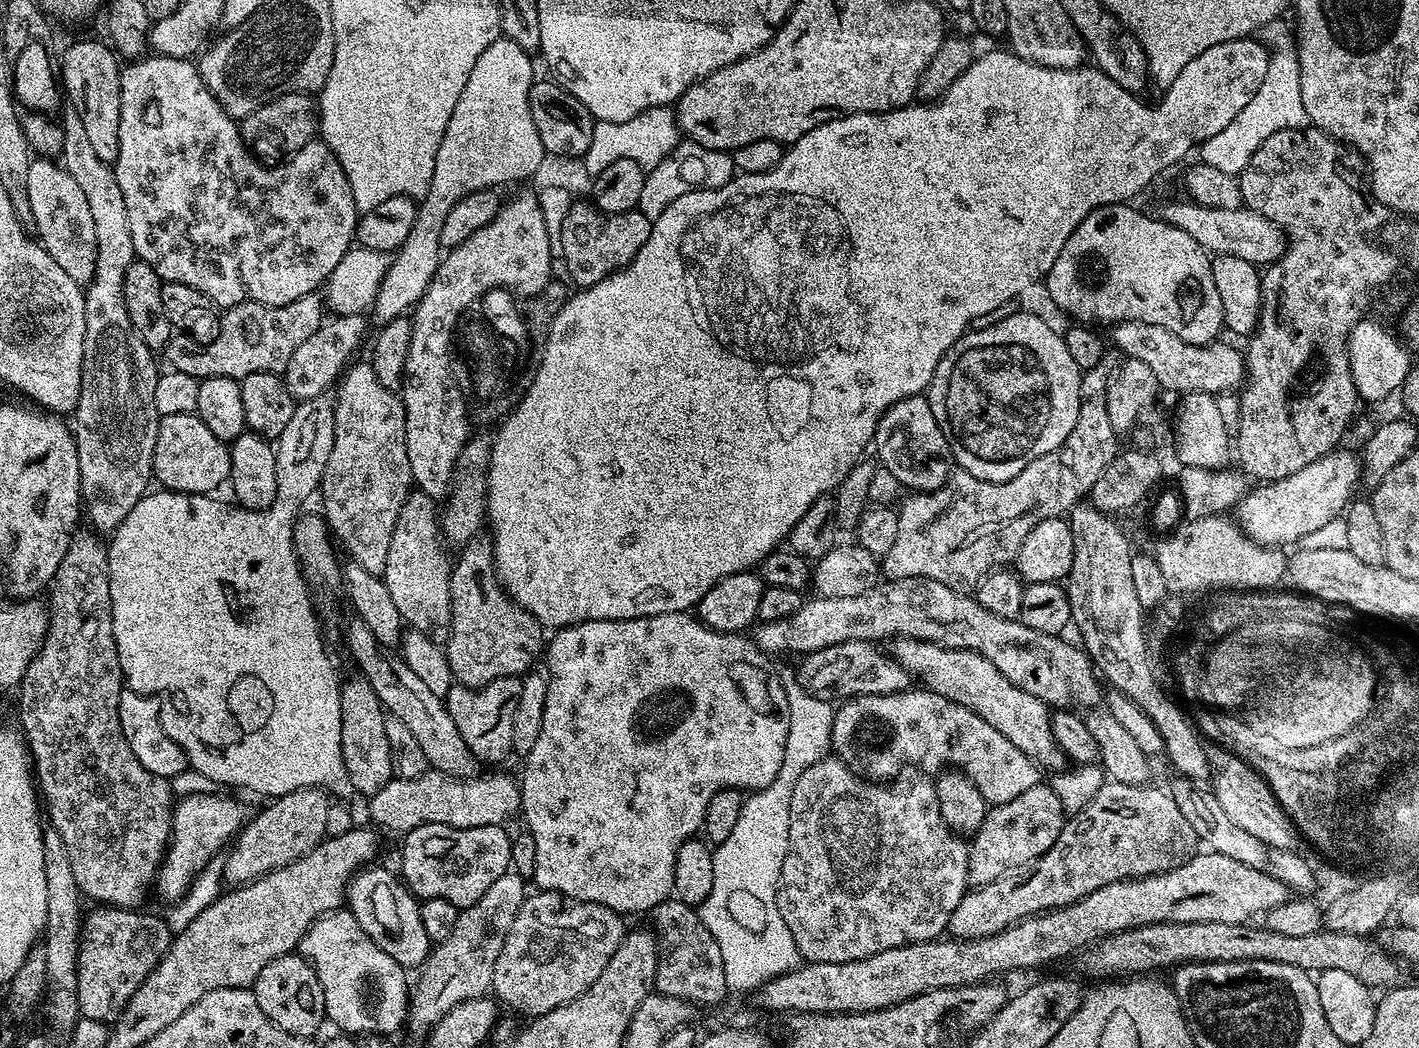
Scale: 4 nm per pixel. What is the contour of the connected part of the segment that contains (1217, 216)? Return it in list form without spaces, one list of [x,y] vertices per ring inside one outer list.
[[[1187,198],[1172,200],[1164,204],[1158,211],[1159,219],[1165,220],[1170,226],[1178,226],[1178,230],[1186,230],[1198,246],[1216,256],[1233,256],[1243,258],[1245,262],[1257,266],[1273,264],[1286,251],[1286,237],[1279,226],[1270,222],[1270,218],[1262,218],[1254,210],[1243,206],[1234,210],[1214,210],[1201,204],[1193,204]]]

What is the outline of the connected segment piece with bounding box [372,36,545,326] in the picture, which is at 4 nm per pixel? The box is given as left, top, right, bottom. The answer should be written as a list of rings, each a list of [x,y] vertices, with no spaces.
[[[496,39],[482,52],[454,106],[434,160],[433,177],[416,207],[414,228],[389,261],[386,277],[375,296],[372,315],[377,325],[405,315],[429,288],[442,259],[442,225],[450,210],[467,193],[531,179],[545,154],[532,118],[529,95],[536,81],[533,57],[512,39]]]

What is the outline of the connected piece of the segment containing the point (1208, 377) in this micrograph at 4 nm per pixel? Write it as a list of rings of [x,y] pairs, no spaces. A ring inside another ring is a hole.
[[[1121,320],[1120,323],[1111,325],[1110,332],[1112,332],[1111,347],[1113,344],[1121,352],[1119,354],[1121,357],[1146,362],[1146,366],[1150,366],[1154,378],[1158,378],[1161,389],[1168,391],[1169,388],[1170,391],[1176,392],[1175,394],[1186,392],[1231,393],[1233,390],[1239,389],[1246,379],[1244,354],[1239,347],[1231,348],[1228,344],[1220,344],[1221,342],[1211,344],[1182,342],[1182,338],[1178,338],[1178,334],[1174,334],[1162,326],[1154,326],[1150,322],[1138,322],[1137,320]]]

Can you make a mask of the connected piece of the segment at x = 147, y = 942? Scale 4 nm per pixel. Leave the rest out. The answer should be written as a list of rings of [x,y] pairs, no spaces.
[[[111,906],[93,907],[93,912],[83,917],[80,930],[80,953],[76,955],[76,1001],[80,1007],[81,1017],[103,1022],[115,1021],[121,1010],[128,1005],[134,990],[158,966],[172,944],[174,933],[158,915],[151,916],[145,910],[131,908],[113,908]]]

